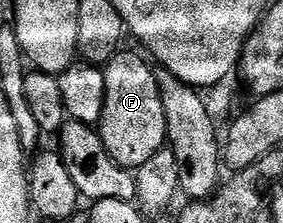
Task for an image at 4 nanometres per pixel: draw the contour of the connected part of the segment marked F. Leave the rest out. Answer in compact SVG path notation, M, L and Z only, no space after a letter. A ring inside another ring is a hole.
M119 50L104 65L106 97L102 119L96 131L101 136L108 154L122 168L136 170L152 158L161 148L167 147L164 106L160 102L160 90L154 77L154 68L146 65L145 55Z

